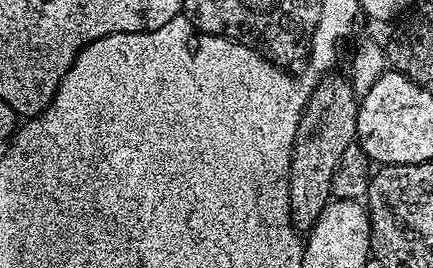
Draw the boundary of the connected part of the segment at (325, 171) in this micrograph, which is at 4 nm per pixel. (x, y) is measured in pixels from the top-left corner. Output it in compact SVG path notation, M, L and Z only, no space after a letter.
M327 77L315 90L310 90L307 104L303 106L299 118L297 135L293 143L293 155L291 156L291 170L287 176L287 216L296 234L305 235L317 221L328 201L332 200L330 180L333 179L333 171L341 162L341 155L345 147L349 147L357 141L355 128L357 127L357 94L354 84L343 77Z

